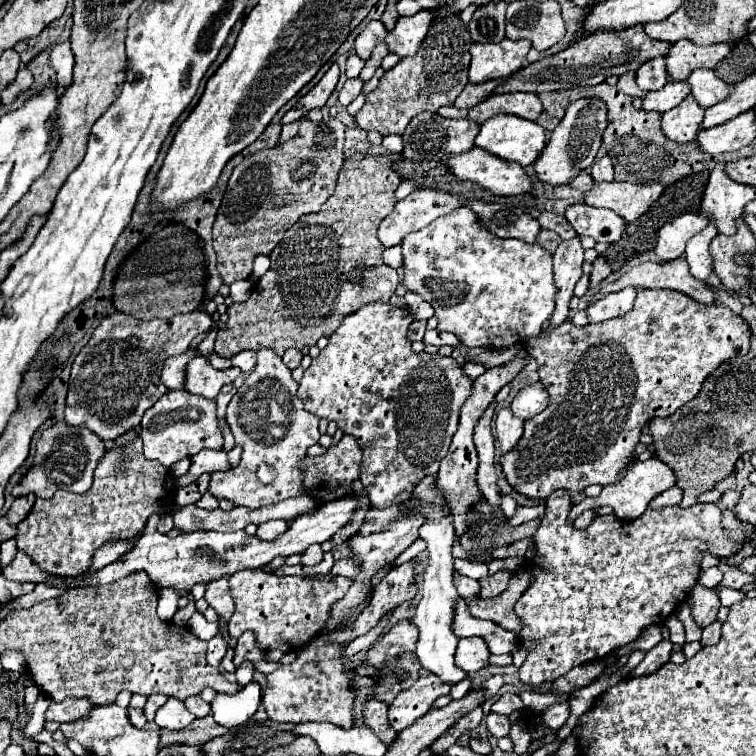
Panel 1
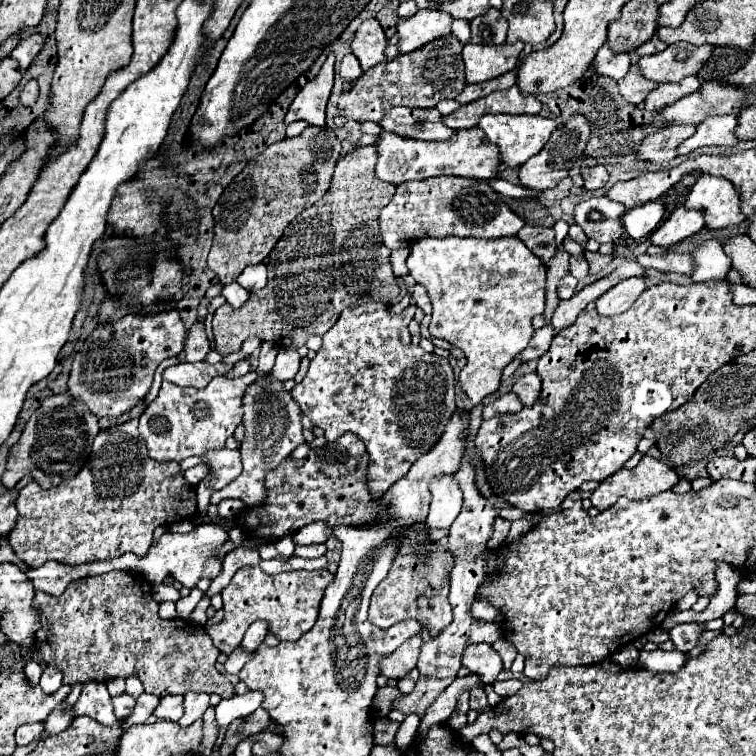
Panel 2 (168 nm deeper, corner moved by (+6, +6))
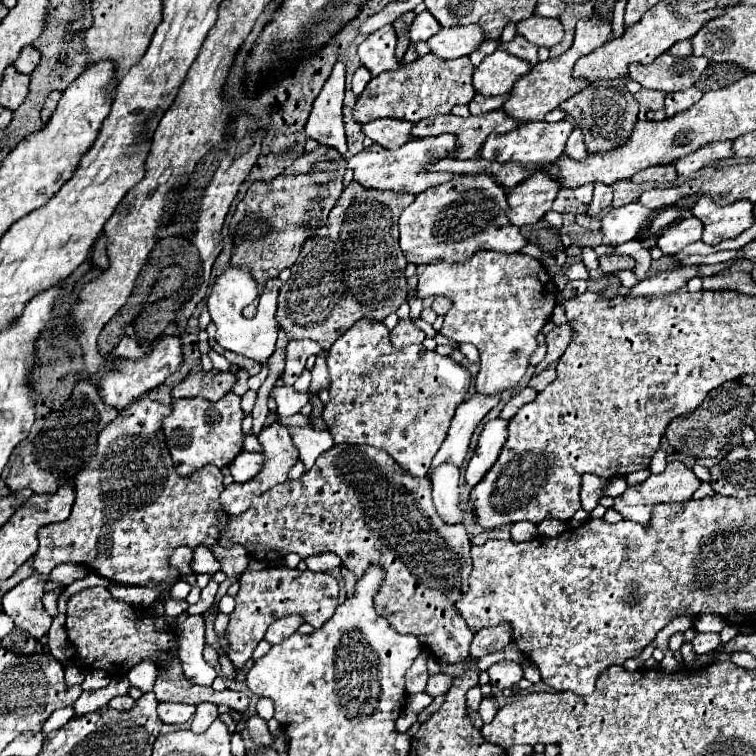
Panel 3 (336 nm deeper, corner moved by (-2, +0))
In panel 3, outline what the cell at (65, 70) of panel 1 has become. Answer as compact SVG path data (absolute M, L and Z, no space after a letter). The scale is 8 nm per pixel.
M27 45L27 47L23 47L23 49L21 49L19 59L15 61L15 69L17 69L19 73L31 75L31 73L33 73L33 69L39 65L39 59L41 59L41 53L39 53L35 47Z

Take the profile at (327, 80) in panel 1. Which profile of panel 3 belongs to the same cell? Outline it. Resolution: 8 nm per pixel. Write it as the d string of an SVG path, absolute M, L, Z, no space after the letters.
M339 61L333 67L323 91L313 103L313 113L305 125L307 137L321 145L337 149L341 155L347 153L345 127L343 127L343 93L345 93L345 65Z

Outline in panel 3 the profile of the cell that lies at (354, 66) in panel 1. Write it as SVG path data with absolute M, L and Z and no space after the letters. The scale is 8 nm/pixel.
M359 67L359 69L355 71L355 75L353 75L353 93L355 93L355 95L361 95L369 81L371 81L371 73L369 73L369 69Z

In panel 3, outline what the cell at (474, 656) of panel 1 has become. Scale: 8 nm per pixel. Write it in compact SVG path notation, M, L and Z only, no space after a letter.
M513 661L495 663L487 673L491 677L491 685L497 689L513 687L523 679L523 667L519 663L513 663Z

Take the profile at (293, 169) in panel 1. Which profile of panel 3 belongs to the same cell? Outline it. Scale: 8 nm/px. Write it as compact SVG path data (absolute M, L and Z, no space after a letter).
M319 145L313 153L299 157L281 177L275 177L271 183L253 183L245 199L237 205L237 211L229 225L229 231L235 241L235 253L231 257L231 265L249 265L249 269L253 269L257 285L265 285L269 279L277 279L283 269L293 267L297 263L303 243L311 239L315 235L315 229L327 221L329 211L343 193L343 175L345 175L345 159L341 157L341 153Z

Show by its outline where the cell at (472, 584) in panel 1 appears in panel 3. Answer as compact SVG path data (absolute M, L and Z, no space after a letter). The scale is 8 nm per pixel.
M499 625L493 629L481 629L473 637L471 643L471 657L483 657L487 653L495 653L505 649L511 643L511 629L509 625Z

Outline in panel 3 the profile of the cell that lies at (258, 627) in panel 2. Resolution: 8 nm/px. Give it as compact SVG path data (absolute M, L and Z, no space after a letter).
M287 615L287 617L281 617L277 619L269 629L267 629L267 635L265 635L265 641L269 641L271 645L277 645L281 641L285 641L287 637L291 637L299 625L303 625L303 617L301 615Z

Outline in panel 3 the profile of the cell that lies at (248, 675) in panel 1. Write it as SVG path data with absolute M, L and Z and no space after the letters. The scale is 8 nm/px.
M259 699L259 703L257 703L257 713L259 713L259 717L261 719L265 719L265 721L269 721L269 719L273 719L273 701L271 699Z

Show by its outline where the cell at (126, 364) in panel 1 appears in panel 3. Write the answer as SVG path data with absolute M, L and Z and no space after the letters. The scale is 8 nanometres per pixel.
M165 337L161 339L155 349L141 357L139 361L129 361L129 359L119 359L115 361L113 365L119 369L119 371L107 371L105 375L97 375L99 377L99 395L101 399L109 405L109 407L115 407L117 411L125 409L129 403L137 401L143 393L159 387L171 373L175 373L183 363L183 357L181 357L181 339L177 337Z

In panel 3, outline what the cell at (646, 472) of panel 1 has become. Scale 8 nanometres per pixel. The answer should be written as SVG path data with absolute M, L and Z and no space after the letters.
M673 461L673 463L667 465L667 469L661 475L651 475L643 485L629 487L621 497L615 499L613 509L619 511L623 515L623 519L629 519L629 521L635 521L635 523L641 523L641 525L649 525L653 507L657 503L683 503L683 501L689 501L693 497L693 493L699 489L699 485L701 485L701 481L695 477L695 473L691 469L687 469L679 461Z

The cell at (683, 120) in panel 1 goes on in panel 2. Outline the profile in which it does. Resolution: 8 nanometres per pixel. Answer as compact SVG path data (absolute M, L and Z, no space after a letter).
M665 125L657 127L657 131L649 133L639 149L639 159L643 161L671 161L677 155L677 147L681 141L691 137L697 131L697 125Z

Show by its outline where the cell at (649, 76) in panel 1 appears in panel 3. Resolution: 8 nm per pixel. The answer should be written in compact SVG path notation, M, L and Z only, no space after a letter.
M685 39L685 41L675 43L675 45L669 49L669 53L671 53L671 55L677 55L677 57L689 57L689 55L693 55L691 39Z

